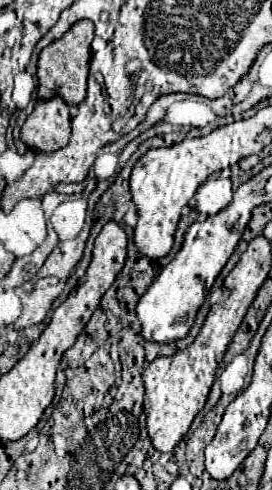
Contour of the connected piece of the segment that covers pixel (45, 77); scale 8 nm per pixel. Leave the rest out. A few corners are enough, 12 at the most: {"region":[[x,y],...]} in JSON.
{"region":[[91,20],[43,48],[37,98],[79,106],[87,94]]}

